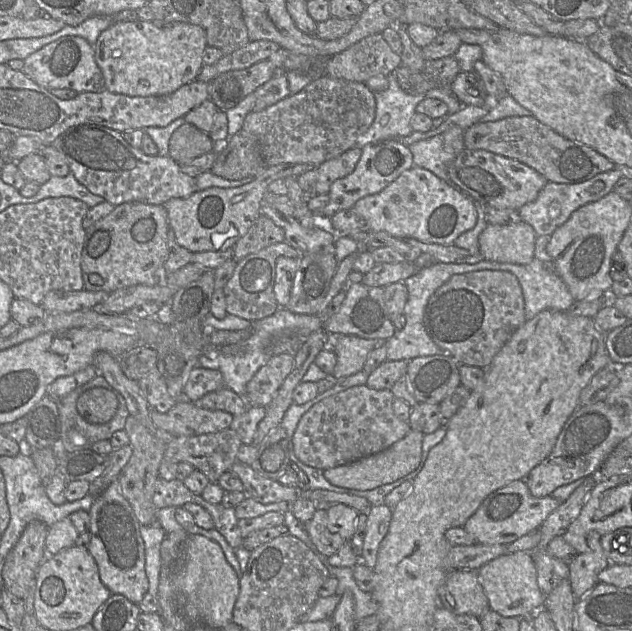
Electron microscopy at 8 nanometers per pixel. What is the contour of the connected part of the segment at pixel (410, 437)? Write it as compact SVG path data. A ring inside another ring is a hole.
M411 429L404 438L389 448L351 463L326 469L323 471L324 476L336 486L357 490L372 490L381 485L392 483L418 468L422 458L423 438L422 432Z

